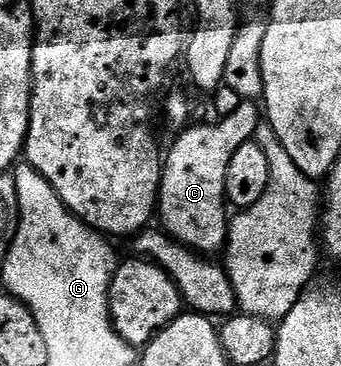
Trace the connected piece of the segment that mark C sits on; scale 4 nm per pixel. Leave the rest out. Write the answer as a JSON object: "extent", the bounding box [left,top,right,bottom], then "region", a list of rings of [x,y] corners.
{"extent":[158,101,261,257],"region":[[[242,101],[238,109],[234,109],[234,113],[216,121],[220,123],[189,126],[177,134],[181,135],[173,141],[172,148],[166,151],[166,158],[162,163],[158,200],[158,219],[164,222],[163,230],[177,243],[208,257],[215,256],[215,251],[225,250],[230,207],[224,190],[230,157],[234,157],[234,153],[238,153],[242,145],[253,142],[261,121],[261,108],[255,102]]]}

